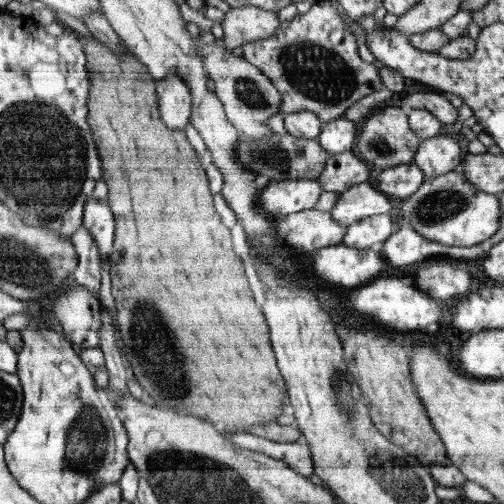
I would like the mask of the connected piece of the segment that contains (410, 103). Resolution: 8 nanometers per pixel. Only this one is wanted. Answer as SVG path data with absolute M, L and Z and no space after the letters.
M437 92L436 94L412 94L412 96L402 97L401 105L406 108L418 108L418 110L428 110L440 123L445 125L454 124L458 117L458 108L450 103L450 97Z

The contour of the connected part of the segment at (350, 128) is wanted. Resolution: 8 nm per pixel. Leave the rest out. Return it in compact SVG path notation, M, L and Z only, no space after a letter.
M340 117L323 123L322 133L316 139L330 155L350 151L350 148L354 146L354 138L356 138L356 126L358 122L354 124L354 121Z

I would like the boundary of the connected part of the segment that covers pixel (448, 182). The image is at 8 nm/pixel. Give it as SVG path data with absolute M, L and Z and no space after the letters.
M458 169L436 178L426 178L420 188L399 207L400 222L408 224L428 240L446 246L476 246L500 228L503 208L498 195L478 190Z

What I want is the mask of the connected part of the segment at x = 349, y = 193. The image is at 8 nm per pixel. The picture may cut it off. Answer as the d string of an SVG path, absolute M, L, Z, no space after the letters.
M361 182L359 185L354 185L351 189L341 192L336 205L331 210L336 222L340 222L342 226L346 227L356 221L362 221L368 216L374 217L389 211L390 200L388 200L388 196L382 191L376 190L376 187L370 182Z

